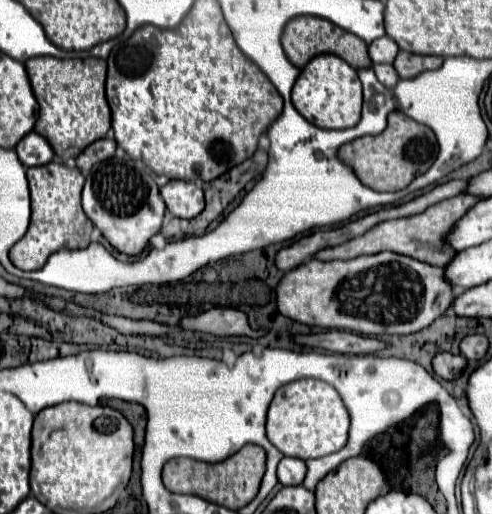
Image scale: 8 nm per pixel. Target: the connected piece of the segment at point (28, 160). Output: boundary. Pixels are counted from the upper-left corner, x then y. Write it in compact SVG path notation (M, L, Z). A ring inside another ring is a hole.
M28 133L22 143L18 143L16 153L20 157L20 161L26 167L36 167L36 165L48 165L54 159L54 149L50 147L50 143L38 135L38 133Z

